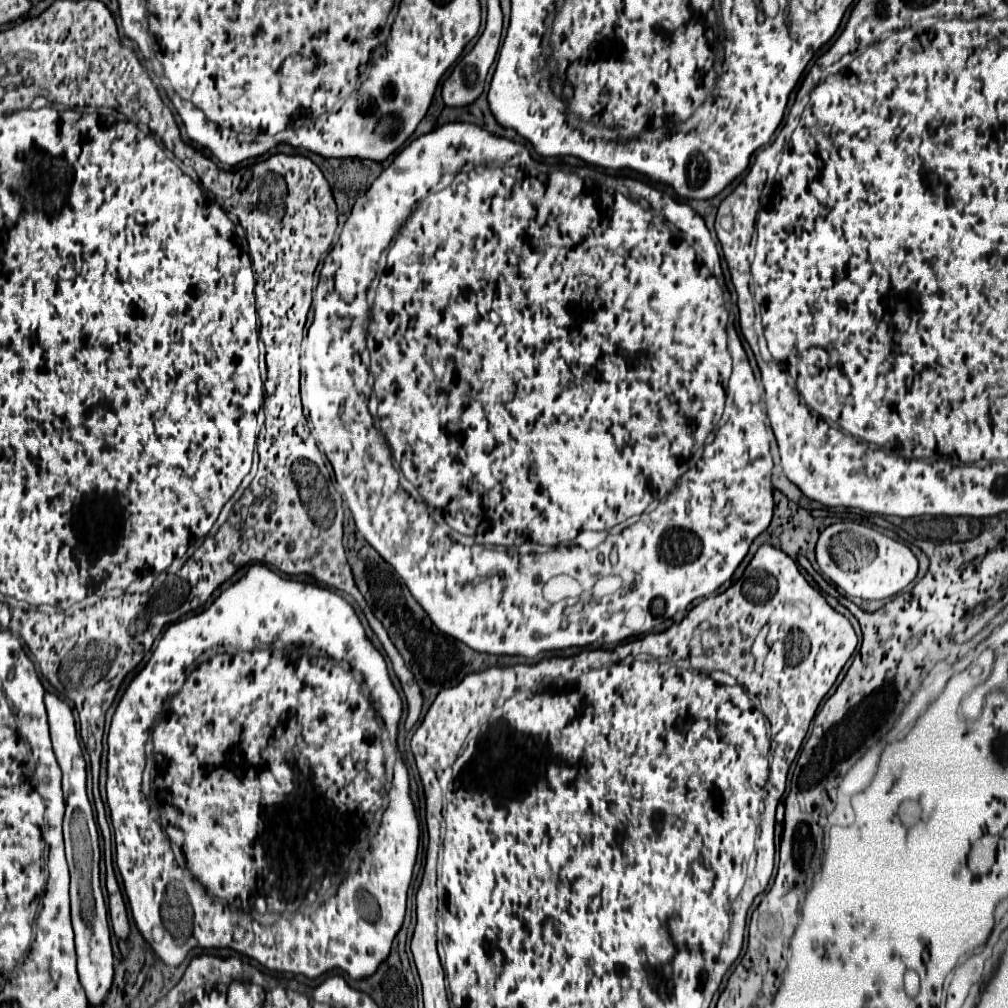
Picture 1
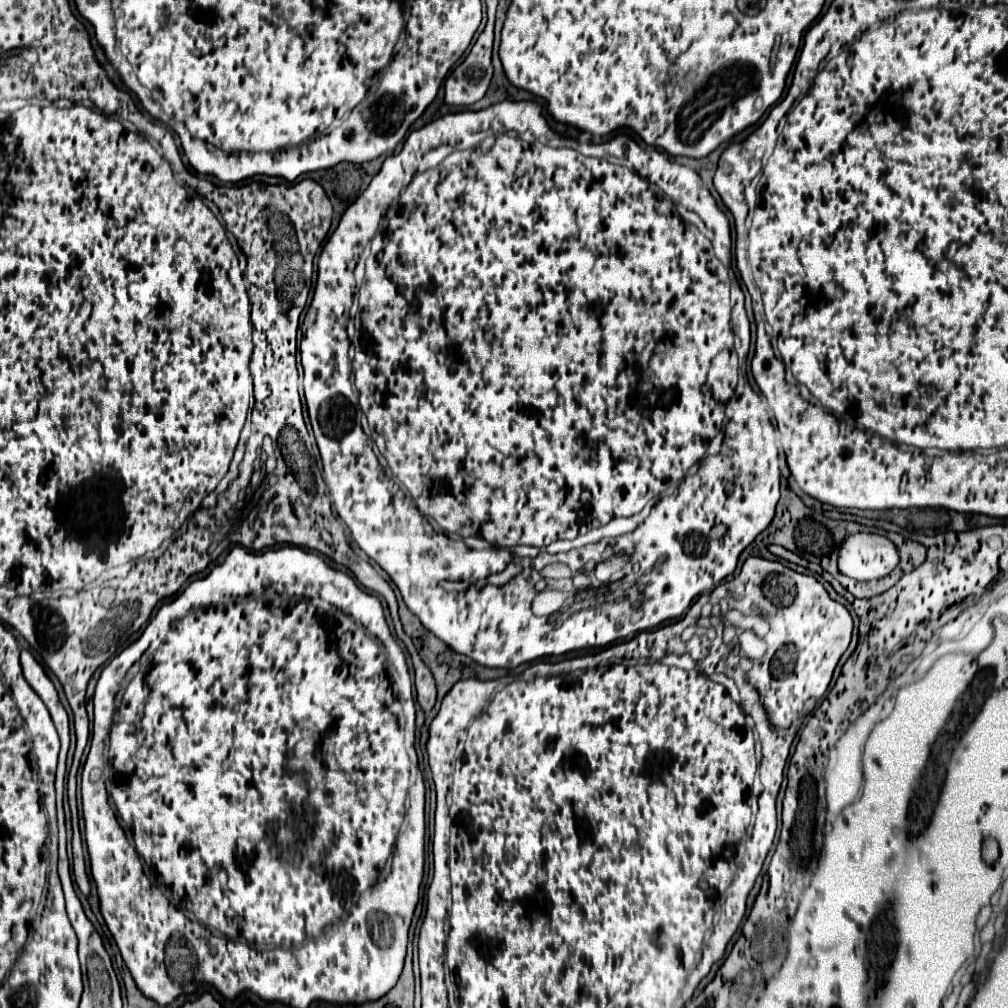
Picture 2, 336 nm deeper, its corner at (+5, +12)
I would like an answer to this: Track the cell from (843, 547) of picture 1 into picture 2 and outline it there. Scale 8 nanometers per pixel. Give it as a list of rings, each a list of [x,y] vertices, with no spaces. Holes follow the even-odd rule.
[[[853,533],[839,545],[839,571],[855,581],[887,577],[899,565],[895,543],[879,533]]]

